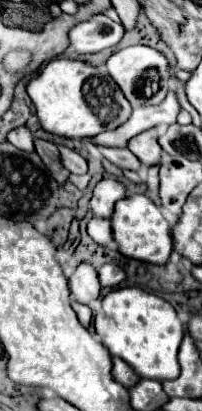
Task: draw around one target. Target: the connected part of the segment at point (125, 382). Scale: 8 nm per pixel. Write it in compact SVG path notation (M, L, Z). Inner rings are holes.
M113 357L113 377L127 389L131 389L141 379L125 361L121 361L117 357Z

